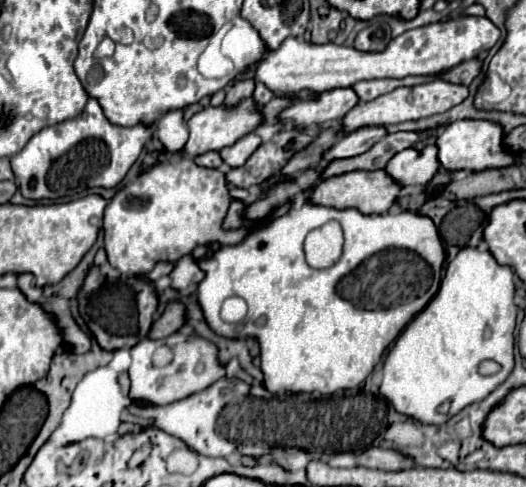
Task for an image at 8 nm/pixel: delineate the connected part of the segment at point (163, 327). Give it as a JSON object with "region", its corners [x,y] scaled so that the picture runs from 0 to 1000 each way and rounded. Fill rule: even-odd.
{"region":[[[329,616],[329,620],[317,624],[317,632],[306,645],[306,653],[298,657],[298,665],[291,661],[283,694],[314,694],[314,690],[329,686],[352,665],[352,657],[356,657],[352,628],[344,620],[337,620],[337,616]]]}

